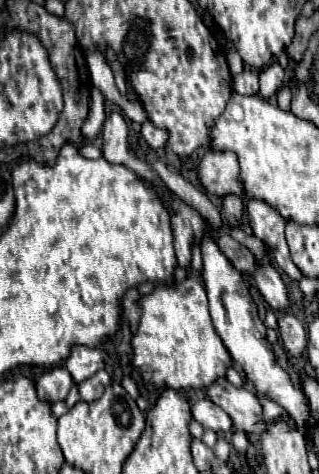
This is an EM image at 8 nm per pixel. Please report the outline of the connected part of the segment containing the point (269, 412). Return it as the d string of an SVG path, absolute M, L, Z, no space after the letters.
M261 398L261 406L263 406L263 418L267 422L275 422L275 418L279 418L279 414L287 414L287 410L283 410L279 404L275 404L273 400L267 400L267 398Z

